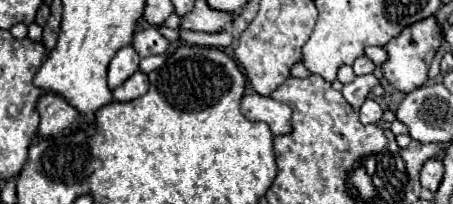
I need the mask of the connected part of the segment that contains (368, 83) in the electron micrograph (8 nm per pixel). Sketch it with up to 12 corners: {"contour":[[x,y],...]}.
{"contour":[[374,74],[356,76],[344,84],[342,96],[360,108],[368,92],[379,85]]}

